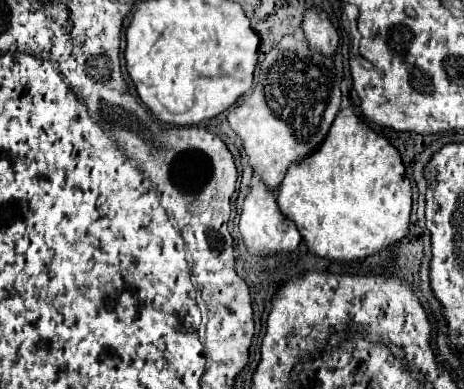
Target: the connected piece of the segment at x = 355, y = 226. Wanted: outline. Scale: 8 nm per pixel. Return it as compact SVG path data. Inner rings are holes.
M351 107L341 109L325 137L325 143L299 163L293 163L279 187L277 203L281 213L295 223L311 255L329 261L361 261L393 243L401 241L409 233L411 215L411 181L405 173L397 149L371 131L365 123L357 119Z

